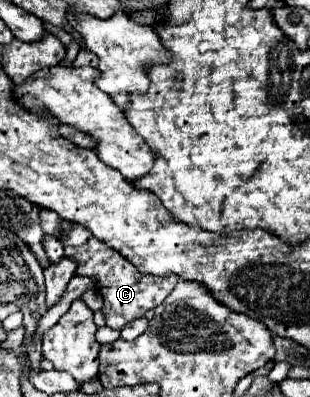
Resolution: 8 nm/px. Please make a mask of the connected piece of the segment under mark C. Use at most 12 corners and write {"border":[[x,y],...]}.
{"border":[[62,221],[64,255],[94,277],[106,325],[158,307],[178,277],[142,275],[88,229]]}

